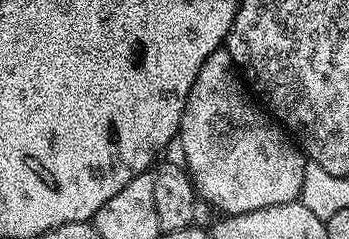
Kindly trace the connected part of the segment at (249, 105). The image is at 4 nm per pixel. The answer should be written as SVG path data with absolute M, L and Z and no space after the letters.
M226 47L208 54L204 66L200 66L200 74L196 74L196 82L192 82L192 90L178 127L178 136L184 142L185 169L190 174L190 181L205 203L207 200L212 207L219 208L219 213L227 216L248 214L252 210L299 199L308 163L301 147L296 146L295 141L255 103L243 77L235 68L235 62Z

